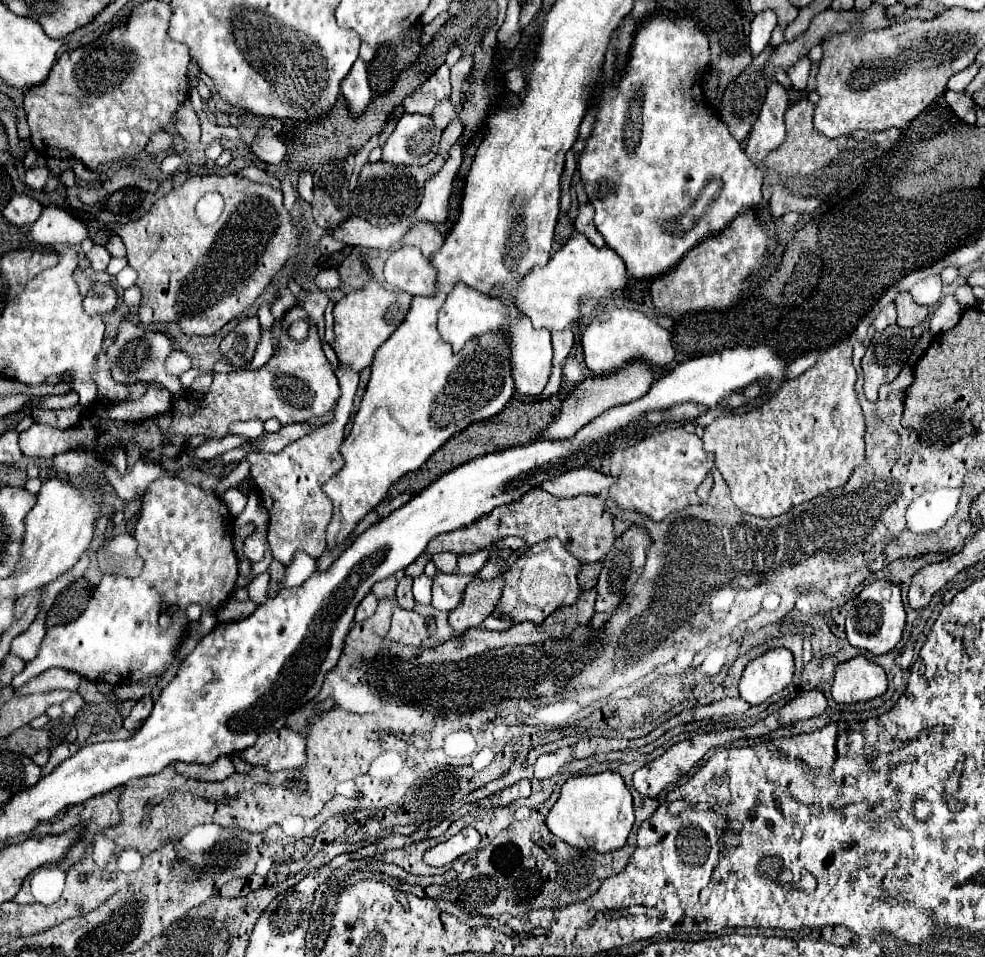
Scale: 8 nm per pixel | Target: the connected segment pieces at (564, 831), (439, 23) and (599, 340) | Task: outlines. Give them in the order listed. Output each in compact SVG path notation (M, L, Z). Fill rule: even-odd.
M601 772L595 776L575 776L563 784L561 796L559 796L557 804L551 808L545 822L547 822L547 828L551 830L551 834L555 834L559 840L565 840L573 848L581 848L581 850L595 848L601 854L615 852L625 846L627 836L629 836L633 822L635 822L633 796L617 772Z
M442 12L440 13L431 23L423 26L422 34L420 36L421 46L426 46L432 40L432 38L437 34L440 28L447 22L450 17L450 13Z
M613 308L597 316L583 332L581 344L585 352L585 364L593 374L617 372L625 368L629 360L645 360L653 368L663 368L675 358L671 334L663 326L659 326L653 318L633 308Z

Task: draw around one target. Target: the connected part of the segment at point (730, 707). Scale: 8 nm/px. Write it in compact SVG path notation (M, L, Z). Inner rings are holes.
M725 698L707 706L697 706L693 708L693 718L703 720L703 718L717 718L717 716L729 716L729 714L745 714L749 710L749 704L741 698Z

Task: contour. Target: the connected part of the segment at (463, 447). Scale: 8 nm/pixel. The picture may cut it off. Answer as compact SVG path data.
M569 356L569 360L563 366L563 386L561 392L549 400L541 400L541 402L519 402L519 400L511 400L493 420L481 422L481 424L473 424L469 428L465 428L463 432L459 432L455 438L451 438L441 450L437 450L429 462L423 466L423 470L411 472L409 476L403 476L391 490L389 490L389 498L409 490L409 492L419 492L423 488L427 488L433 480L437 480L439 476L443 476L445 472L475 460L477 456L487 456L489 452L503 452L505 448L513 448L513 444L527 444L529 440L533 440L537 434L541 434L541 430L545 430L549 426L549 422L553 420L553 412L559 410L561 400L569 394L569 388L573 388L575 384L579 384L583 378L587 376L587 368L575 358Z

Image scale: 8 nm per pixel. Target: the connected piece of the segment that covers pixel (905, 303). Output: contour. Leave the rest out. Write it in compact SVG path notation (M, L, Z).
M901 292L895 298L895 306L897 306L897 314L899 314L897 324L901 328L915 328L927 318L927 308L915 304L909 292Z

